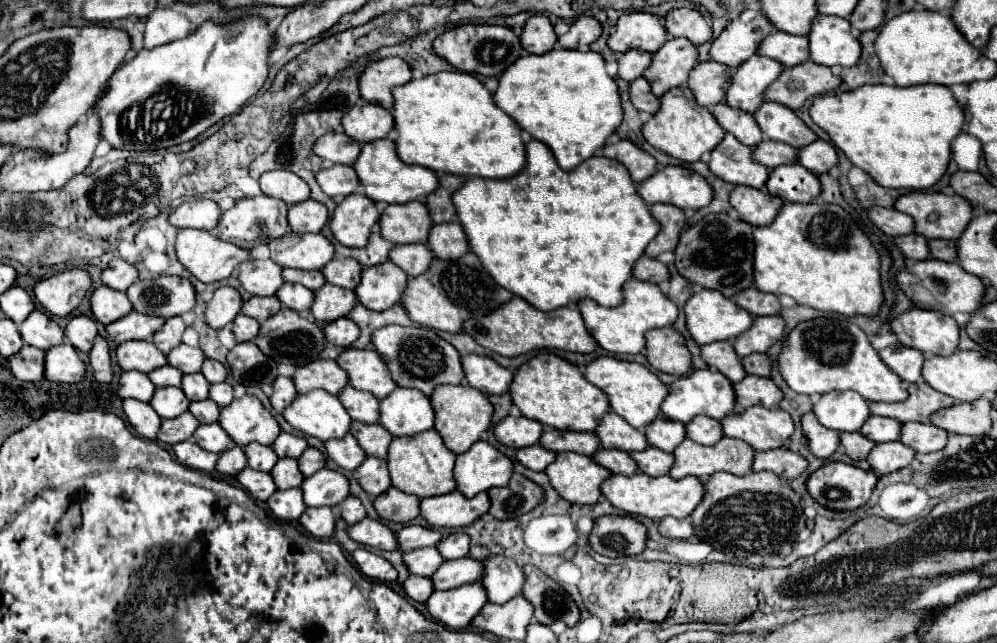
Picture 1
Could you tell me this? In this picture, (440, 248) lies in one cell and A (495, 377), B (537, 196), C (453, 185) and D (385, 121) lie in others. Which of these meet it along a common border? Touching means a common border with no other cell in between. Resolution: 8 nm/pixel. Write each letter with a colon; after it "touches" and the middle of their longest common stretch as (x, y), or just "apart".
A: apart
B: touches (464, 234)
C: touches (445, 222)
D: apart

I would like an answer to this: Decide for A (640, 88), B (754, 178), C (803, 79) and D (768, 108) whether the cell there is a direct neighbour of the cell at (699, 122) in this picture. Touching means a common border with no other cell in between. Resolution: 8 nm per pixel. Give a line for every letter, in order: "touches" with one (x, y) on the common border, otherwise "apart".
A: touches (659, 107)
B: touches (716, 144)
C: apart
D: apart

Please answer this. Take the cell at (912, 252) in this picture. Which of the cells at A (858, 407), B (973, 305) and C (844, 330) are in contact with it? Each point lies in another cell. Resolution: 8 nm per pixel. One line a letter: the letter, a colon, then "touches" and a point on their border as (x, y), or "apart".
A: apart
B: touches (919, 261)
C: apart

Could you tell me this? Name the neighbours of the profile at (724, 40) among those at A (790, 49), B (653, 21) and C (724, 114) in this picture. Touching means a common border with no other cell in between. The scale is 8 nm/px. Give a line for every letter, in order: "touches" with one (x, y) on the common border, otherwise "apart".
A: touches (763, 39)
B: apart
C: apart

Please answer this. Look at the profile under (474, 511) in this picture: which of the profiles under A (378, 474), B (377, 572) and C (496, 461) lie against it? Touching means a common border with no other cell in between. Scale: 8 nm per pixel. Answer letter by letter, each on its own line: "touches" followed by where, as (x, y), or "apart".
A: apart
B: apart
C: touches (472, 496)

